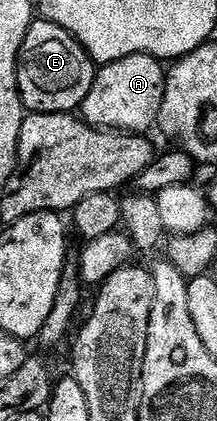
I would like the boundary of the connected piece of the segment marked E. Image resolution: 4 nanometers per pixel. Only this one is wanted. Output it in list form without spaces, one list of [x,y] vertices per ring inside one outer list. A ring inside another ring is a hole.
[[[36,20],[32,22],[29,32],[25,36],[25,44],[21,44],[21,52],[19,53],[19,91],[21,92],[21,100],[23,101],[24,107],[30,113],[33,114],[70,114],[78,111],[82,107],[85,96],[89,96],[89,92],[93,88],[93,80],[97,73],[97,64],[87,54],[87,49],[83,47],[81,43],[77,41],[68,30],[61,28],[57,24],[52,22],[45,22],[42,20]]]

